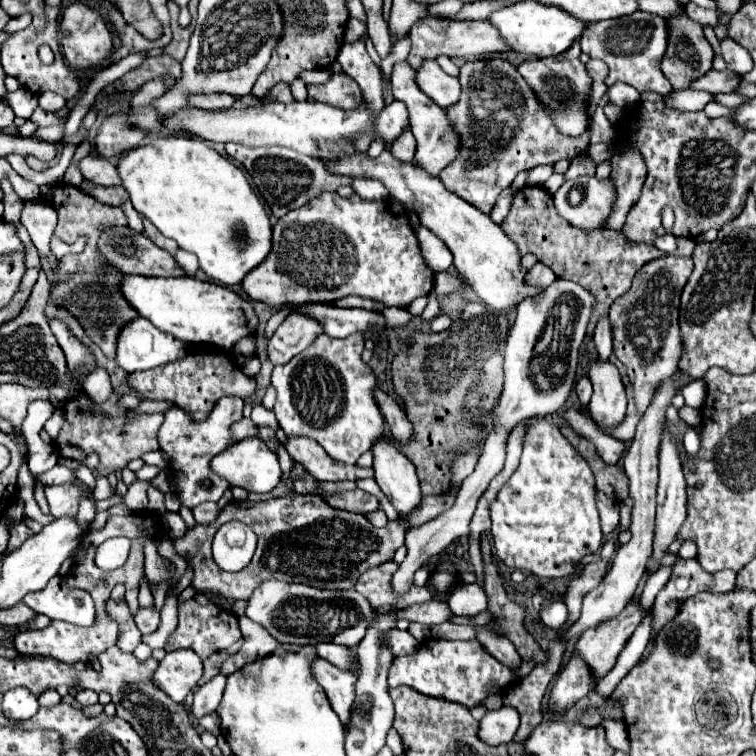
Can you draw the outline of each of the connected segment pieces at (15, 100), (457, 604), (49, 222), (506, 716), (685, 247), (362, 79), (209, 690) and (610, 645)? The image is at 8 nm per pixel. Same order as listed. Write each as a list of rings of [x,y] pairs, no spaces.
[[[19,88],[17,92],[9,92],[5,98],[9,100],[13,112],[25,120],[29,120],[33,110],[37,108],[37,94],[31,94],[25,88]]]
[[[459,584],[449,593],[451,611],[459,616],[477,616],[487,610],[487,594],[479,584]]]
[[[27,200],[21,210],[21,224],[27,228],[39,254],[48,257],[51,253],[50,240],[57,224],[57,213],[45,200]]]
[[[503,706],[499,710],[487,712],[479,722],[479,740],[483,740],[489,746],[509,744],[519,728],[519,714],[515,708]]]
[[[677,238],[677,250],[671,252],[671,256],[691,256],[693,254],[693,248],[695,248],[695,242],[693,240]]]
[[[357,40],[355,44],[343,44],[337,62],[343,66],[345,74],[359,82],[369,108],[379,112],[385,106],[381,74],[365,50],[365,40]]]
[[[217,674],[211,682],[199,686],[199,690],[195,692],[195,700],[193,700],[193,706],[191,706],[191,716],[193,718],[201,718],[205,714],[211,714],[217,710],[217,704],[221,702],[221,696],[223,696],[223,688],[225,688],[225,682],[227,678]]]
[[[631,598],[615,620],[605,620],[581,634],[577,650],[587,660],[589,668],[593,668],[597,682],[615,666],[617,656],[647,614],[649,608],[641,608],[639,600]]]

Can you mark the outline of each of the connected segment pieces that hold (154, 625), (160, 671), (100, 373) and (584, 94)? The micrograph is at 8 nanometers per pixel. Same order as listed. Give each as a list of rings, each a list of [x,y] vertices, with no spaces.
[[[139,608],[135,614],[135,624],[141,634],[151,634],[159,628],[159,610],[155,608]]]
[[[175,650],[165,654],[151,680],[173,702],[181,704],[185,696],[197,686],[201,676],[203,676],[203,664],[195,652]]]
[[[97,368],[93,374],[89,374],[83,382],[83,390],[95,400],[95,402],[103,402],[105,398],[109,398],[109,394],[113,392],[109,374],[103,368]]]
[[[575,44],[569,52],[565,52],[565,58],[539,58],[537,62],[525,60],[517,66],[519,74],[531,86],[531,90],[535,92],[543,110],[549,112],[549,116],[557,124],[557,130],[571,138],[581,136],[589,126],[591,76],[587,74],[587,68],[577,58],[575,58],[575,62],[573,62],[573,58],[569,58],[569,56],[579,56],[579,54],[581,54],[581,48],[579,48],[579,44]]]

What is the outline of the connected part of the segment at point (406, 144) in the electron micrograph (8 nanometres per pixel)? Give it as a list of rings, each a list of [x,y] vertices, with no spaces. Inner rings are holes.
[[[407,128],[389,150],[393,156],[397,156],[399,162],[403,162],[403,164],[411,162],[413,160],[413,134],[411,134],[411,130]]]

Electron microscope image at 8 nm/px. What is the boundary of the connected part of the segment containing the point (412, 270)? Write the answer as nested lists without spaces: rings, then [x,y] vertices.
[[[323,192],[303,208],[279,218],[273,230],[273,252],[269,254],[269,260],[257,266],[257,270],[241,282],[243,292],[251,300],[271,308],[305,302],[333,302],[345,296],[363,296],[379,300],[385,306],[407,308],[415,298],[427,296],[433,290],[435,274],[421,256],[417,236],[409,224],[409,212],[393,198],[365,200],[357,194],[341,198],[337,192]]]

